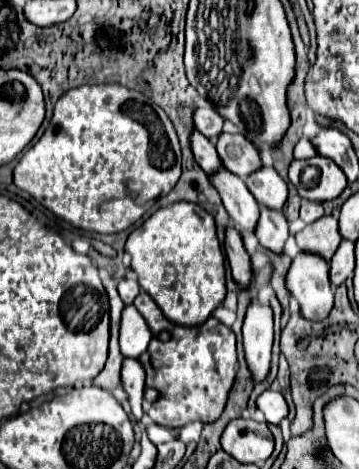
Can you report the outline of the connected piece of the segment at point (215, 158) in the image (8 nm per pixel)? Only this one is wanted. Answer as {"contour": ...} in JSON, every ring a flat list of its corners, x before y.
{"contour":[[193,132,191,134,191,148,193,148,193,154,195,154,195,160,197,164,211,176,211,172,219,172,219,168,223,168,223,162,219,160,219,154,217,154,217,148,215,148,215,142,205,138,201,132]]}

